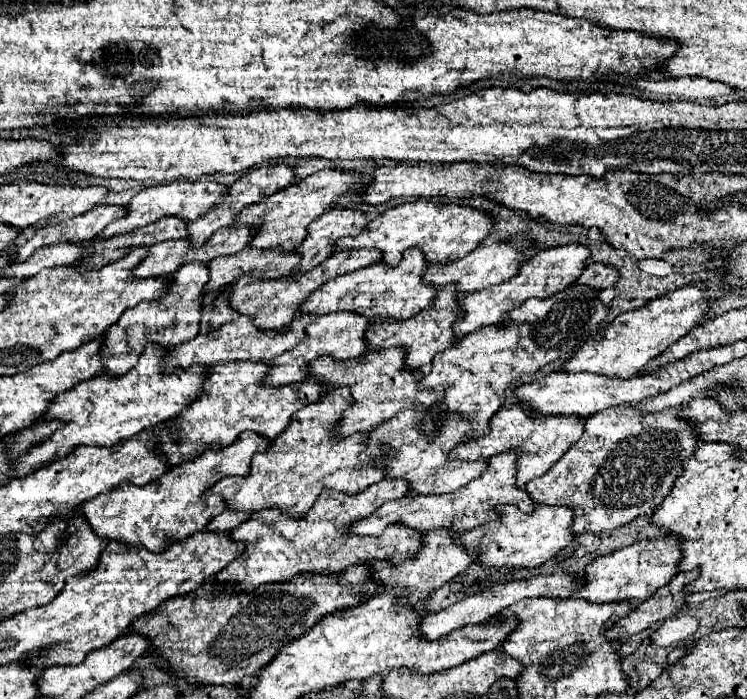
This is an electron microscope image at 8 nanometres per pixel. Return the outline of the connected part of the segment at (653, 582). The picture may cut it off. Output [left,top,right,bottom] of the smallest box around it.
[577,537,683,603]

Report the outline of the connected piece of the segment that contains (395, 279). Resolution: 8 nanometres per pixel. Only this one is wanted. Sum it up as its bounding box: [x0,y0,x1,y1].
[303,247,439,323]

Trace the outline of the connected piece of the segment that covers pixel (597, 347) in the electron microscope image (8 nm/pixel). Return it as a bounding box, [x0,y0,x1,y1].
[563,281,711,377]

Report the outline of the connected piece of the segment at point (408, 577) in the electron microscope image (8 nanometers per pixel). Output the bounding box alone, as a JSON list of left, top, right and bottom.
[371,529,475,603]

